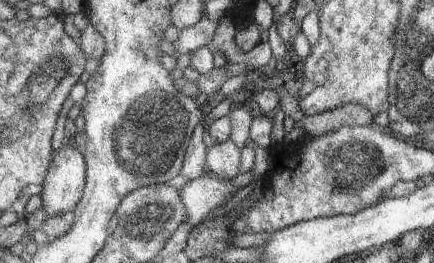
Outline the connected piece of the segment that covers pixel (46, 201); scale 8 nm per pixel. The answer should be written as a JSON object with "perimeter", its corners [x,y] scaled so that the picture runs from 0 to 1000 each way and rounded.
{"perimeter":[[[145,548],[124,582],[124,608],[97,703],[97,795],[106,821],[168,806],[184,764],[198,688],[194,582],[166,551]]]}

